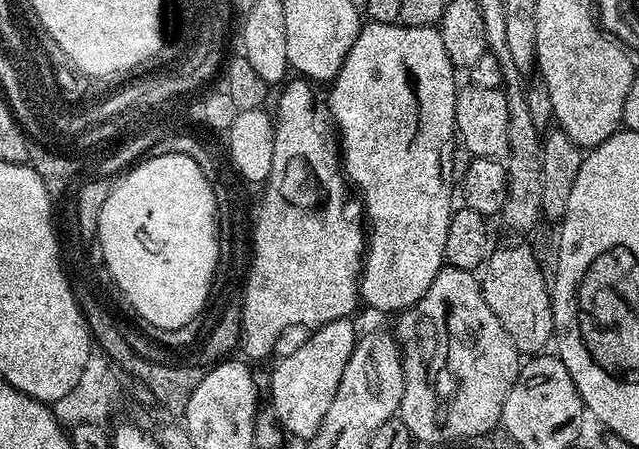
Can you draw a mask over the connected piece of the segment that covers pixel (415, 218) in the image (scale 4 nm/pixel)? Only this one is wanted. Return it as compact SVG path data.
M367 23L369 26L369 43L367 43L367 30L360 28L358 37L350 47L341 69L335 75L330 84L329 105L327 111L339 136L339 152L341 156L341 166L348 182L360 190L358 193L360 202L364 207L364 216L367 224L367 246L364 252L363 269L360 274L359 292L362 302L366 303L377 311L395 311L401 313L414 308L424 296L426 289L435 280L439 271L442 270L446 255L445 238L448 233L449 221L453 214L453 207L439 207L439 195L427 195L423 187L419 187L419 175L415 175L415 159L411 159L411 147L413 147L413 129L416 128L415 115L411 115L411 91L407 91L407 71L403 71L403 63L407 63L407 47L403 47L403 24L401 24L401 51L399 51L399 23L391 29L391 47L387 47L387 25L380 23Z

